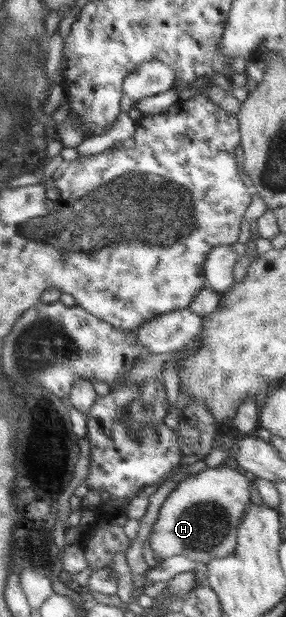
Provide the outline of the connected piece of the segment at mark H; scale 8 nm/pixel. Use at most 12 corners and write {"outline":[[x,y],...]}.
{"outline":[[226,464],[181,481],[148,536],[205,569],[236,546],[250,480]]}

